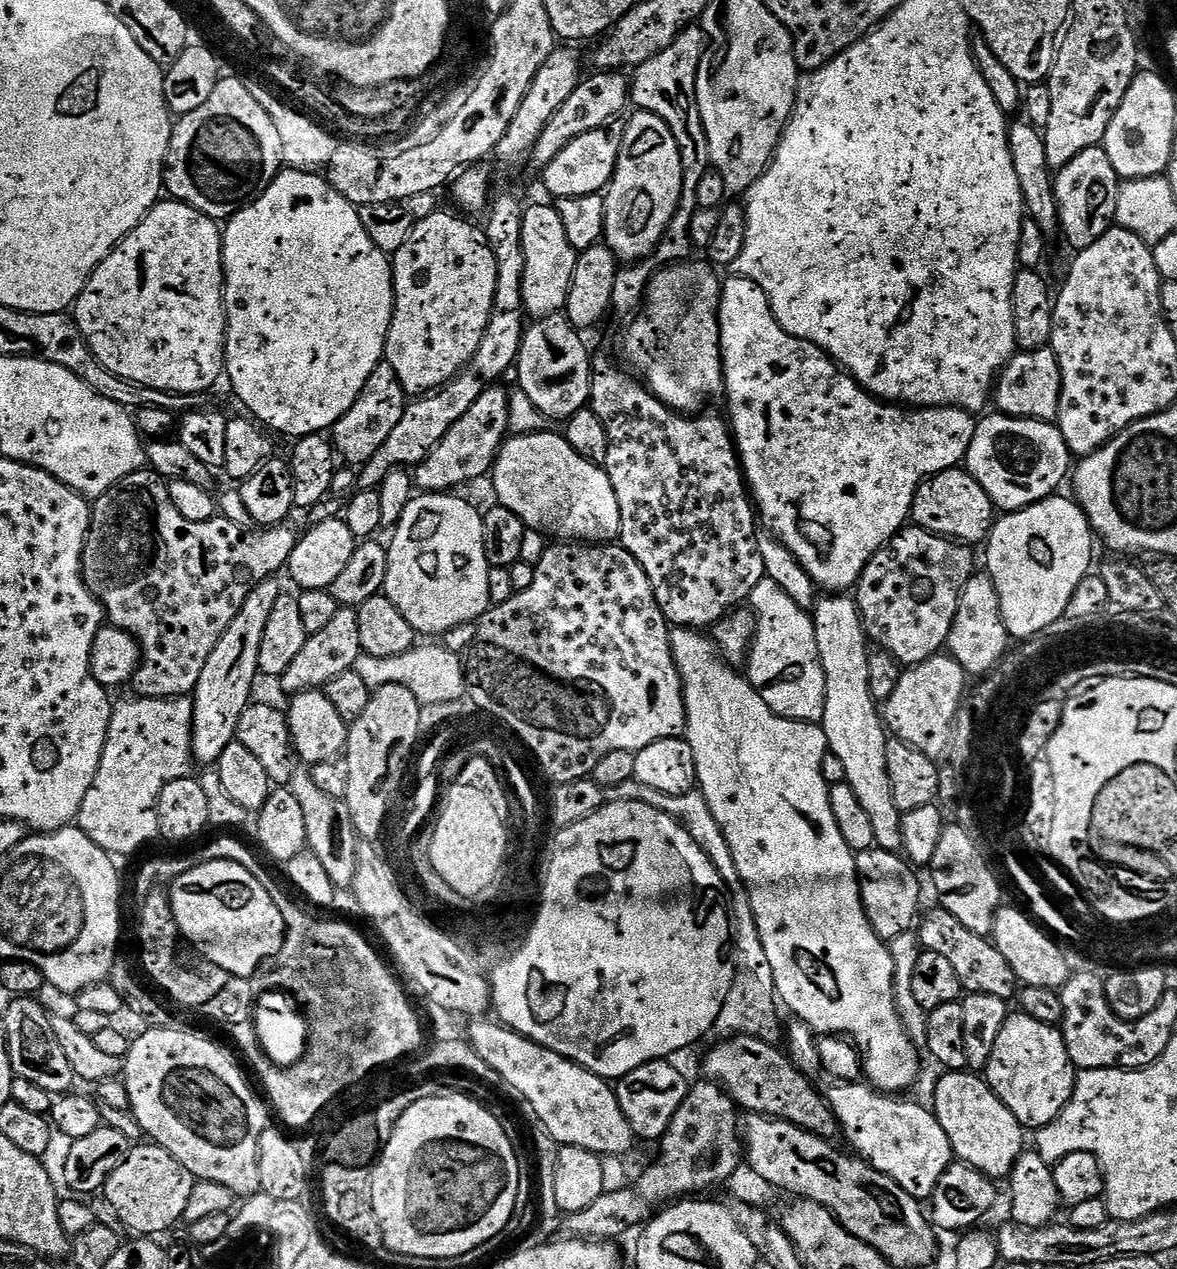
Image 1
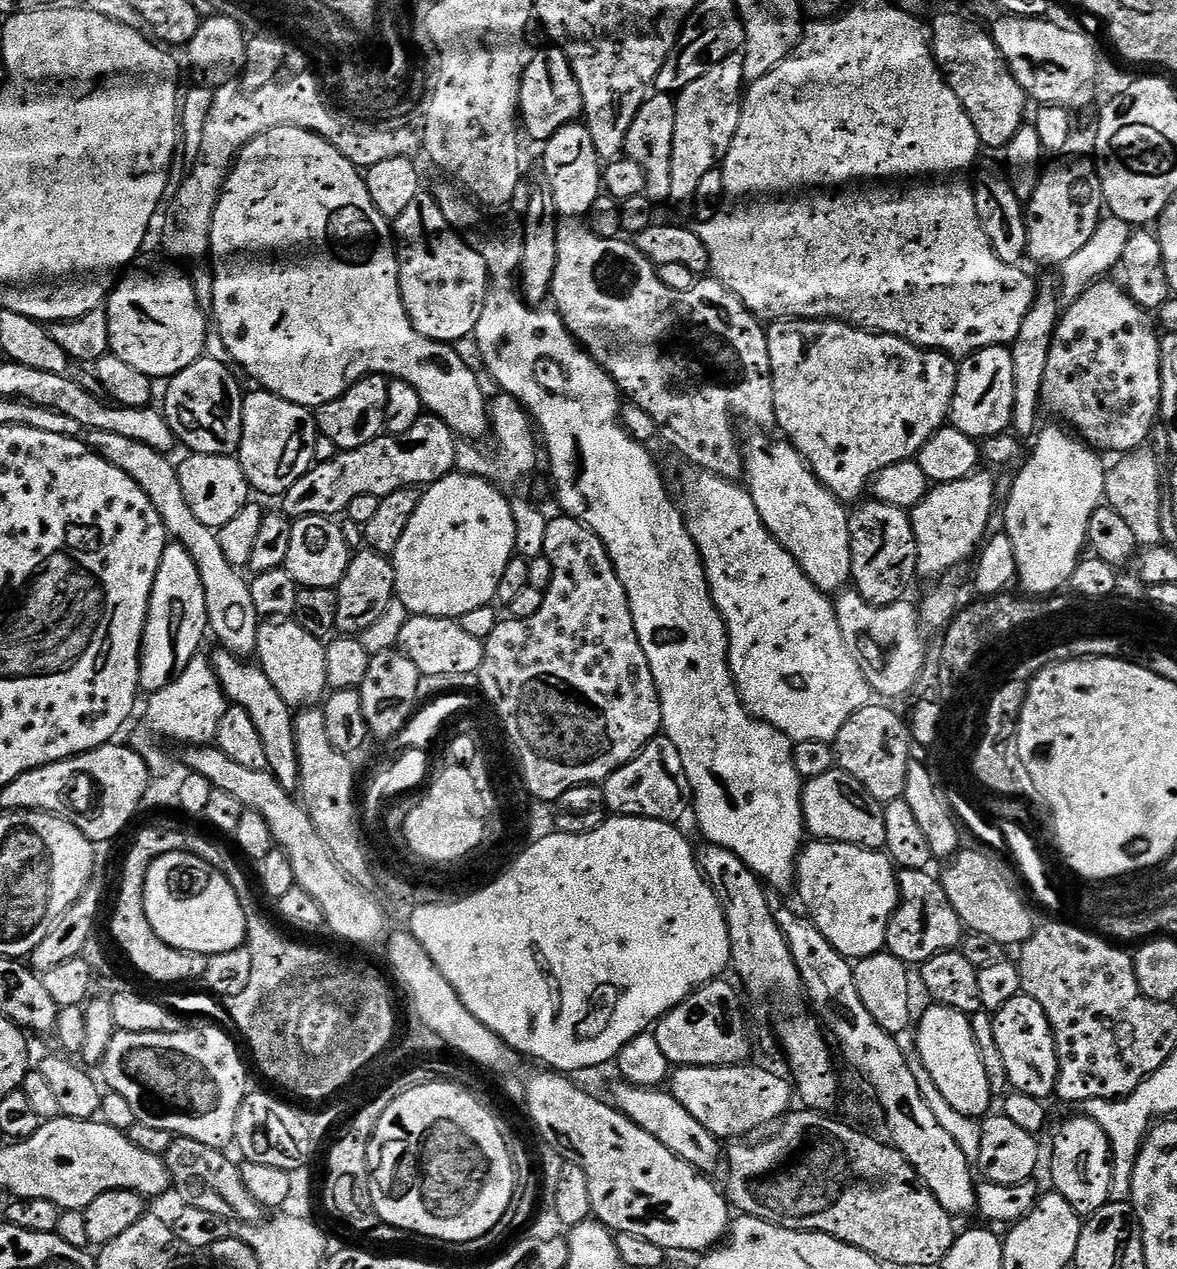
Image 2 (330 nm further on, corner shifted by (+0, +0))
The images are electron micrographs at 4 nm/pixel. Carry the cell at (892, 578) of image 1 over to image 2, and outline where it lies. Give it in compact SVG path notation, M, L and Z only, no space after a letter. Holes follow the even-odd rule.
M977 470L972 475L962 478L958 482L950 482L949 484L937 484L927 494L926 498L918 504L916 508L911 509L910 515L912 518L912 525L914 526L914 538L918 546L918 562L920 563L918 572L921 577L923 576L940 576L936 578L944 578L947 572L955 570L959 564L964 564L968 559L971 561L973 557L979 553L982 545L985 543L986 537L989 535L990 529L988 527L992 524L992 499L996 496L996 480L990 473L984 472L985 470Z

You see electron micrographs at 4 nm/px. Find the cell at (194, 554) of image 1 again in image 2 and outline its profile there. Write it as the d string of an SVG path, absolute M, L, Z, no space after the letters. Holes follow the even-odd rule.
M424 414L401 436L381 434L366 442L366 446L358 446L349 452L340 450L333 460L319 461L283 495L283 515L293 521L307 516L336 518L347 513L350 502L362 494L383 498L403 488L419 489L438 482L452 475L456 467L457 445L457 437L444 420Z

